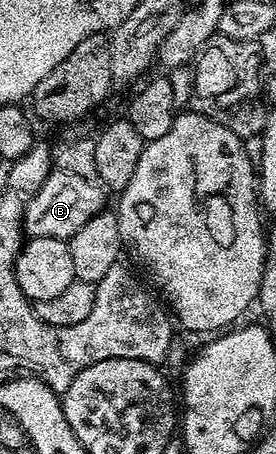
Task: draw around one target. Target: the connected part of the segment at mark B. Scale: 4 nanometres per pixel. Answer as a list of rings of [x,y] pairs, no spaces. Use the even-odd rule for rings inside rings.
[[[54,169],[25,204],[22,230],[29,237],[69,240],[84,223],[104,210],[105,196],[106,190],[92,178]]]

